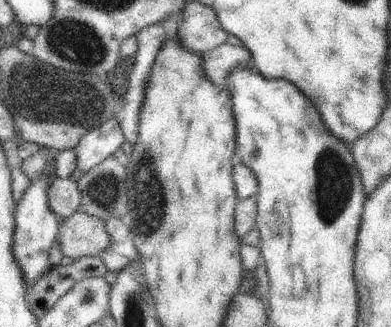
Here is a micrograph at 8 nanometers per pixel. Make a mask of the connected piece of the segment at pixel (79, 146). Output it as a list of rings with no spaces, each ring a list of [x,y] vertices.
[[[114,117],[83,135],[73,148],[76,154],[76,167],[72,170],[71,180],[79,180],[87,171],[102,163],[124,143],[120,123]]]

